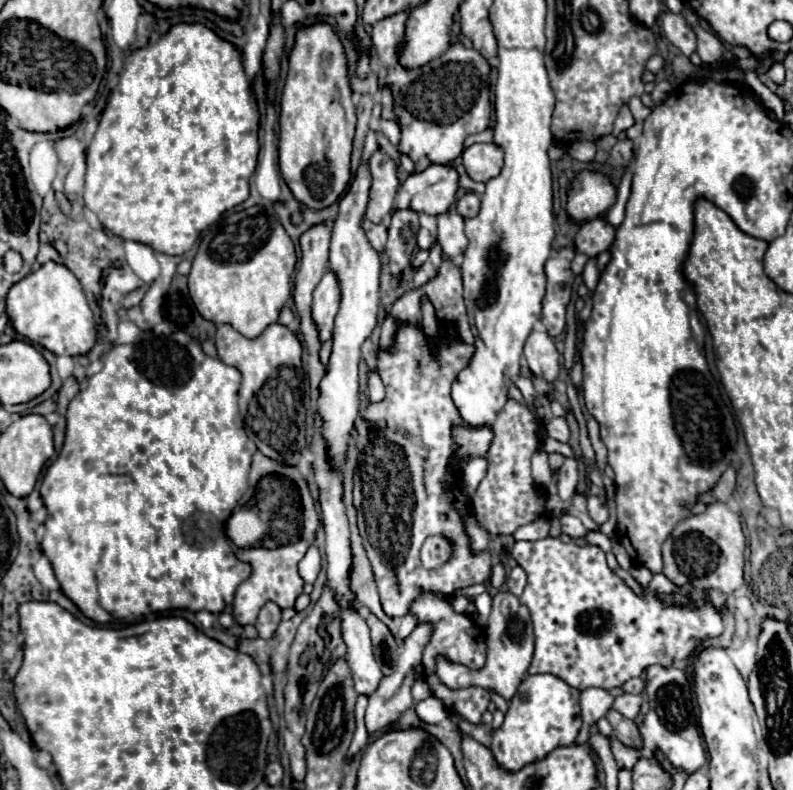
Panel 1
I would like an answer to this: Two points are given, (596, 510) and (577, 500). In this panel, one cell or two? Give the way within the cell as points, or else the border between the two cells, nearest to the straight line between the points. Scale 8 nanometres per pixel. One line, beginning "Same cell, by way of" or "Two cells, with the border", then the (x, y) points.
Two cells, with the border (587, 495), (588, 515), (600, 526)

